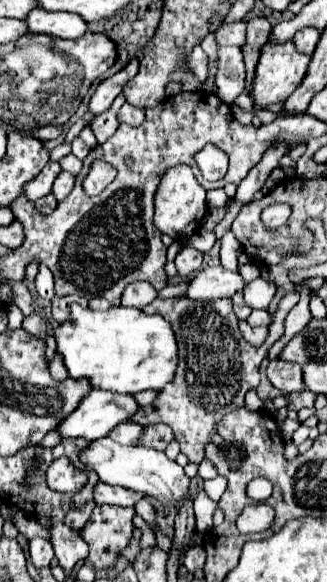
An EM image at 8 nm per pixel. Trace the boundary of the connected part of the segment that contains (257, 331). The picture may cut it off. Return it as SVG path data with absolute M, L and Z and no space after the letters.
M239 320L239 330L242 337L254 347L263 344L268 336L268 327L252 327L246 320Z

